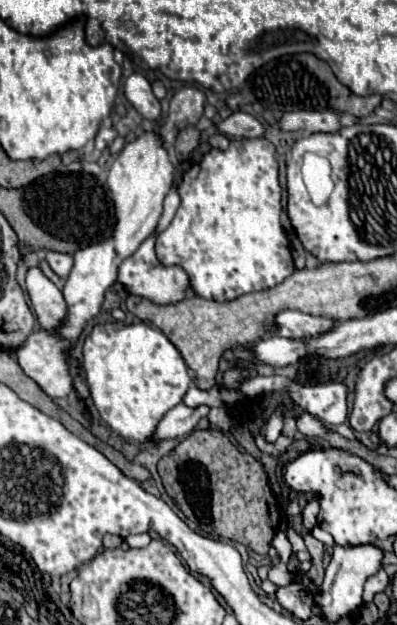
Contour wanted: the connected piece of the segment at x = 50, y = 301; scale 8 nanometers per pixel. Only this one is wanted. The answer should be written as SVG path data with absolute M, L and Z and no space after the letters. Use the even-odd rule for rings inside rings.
M30 267L26 273L26 291L40 327L54 329L66 315L66 303L60 289L38 267Z

